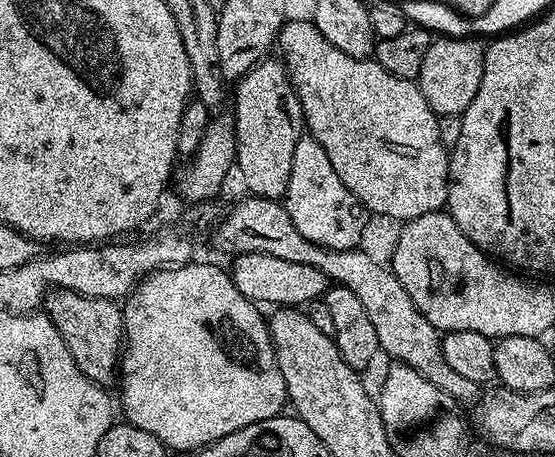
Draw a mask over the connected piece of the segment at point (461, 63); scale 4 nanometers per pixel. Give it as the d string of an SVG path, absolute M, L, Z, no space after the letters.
M437 38L427 50L427 58L423 58L423 66L419 70L415 83L421 89L423 98L427 98L431 110L438 116L460 116L467 110L467 106L471 106L471 98L475 98L475 94L479 94L479 82L483 82L484 61L485 44L480 39Z

